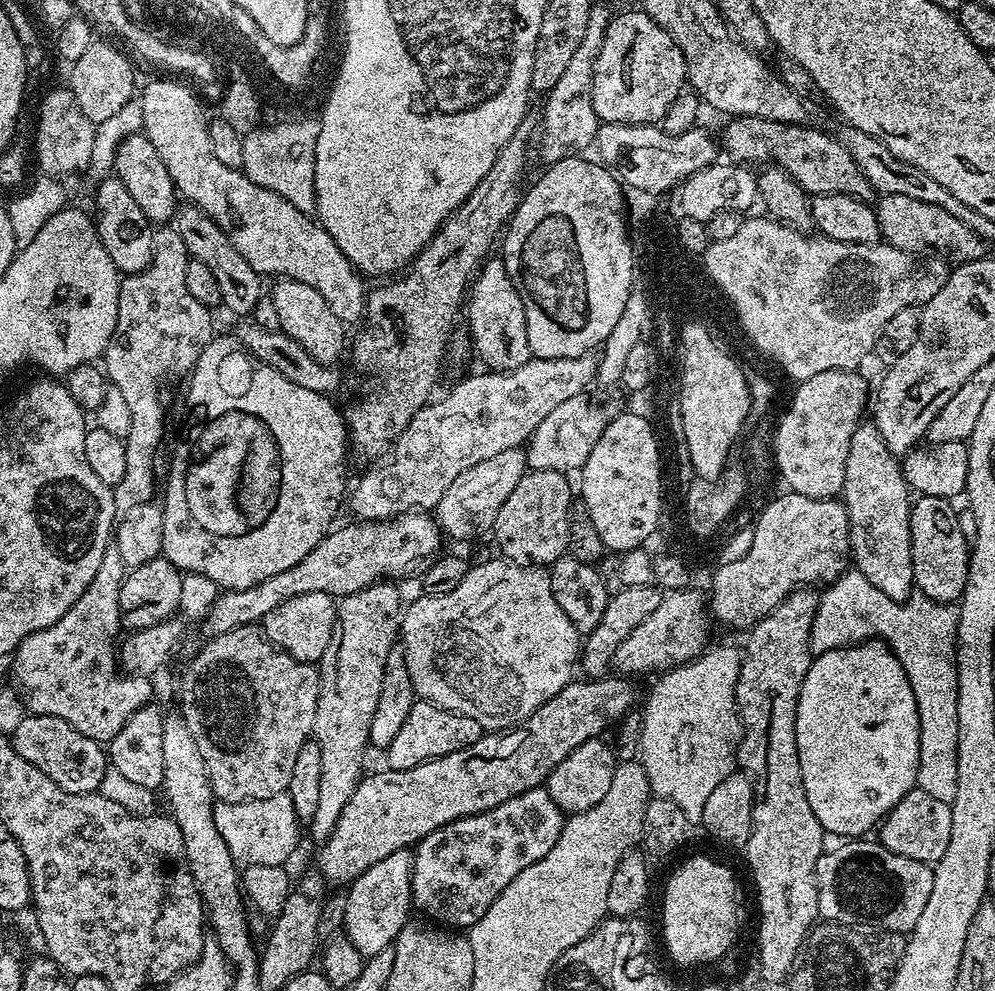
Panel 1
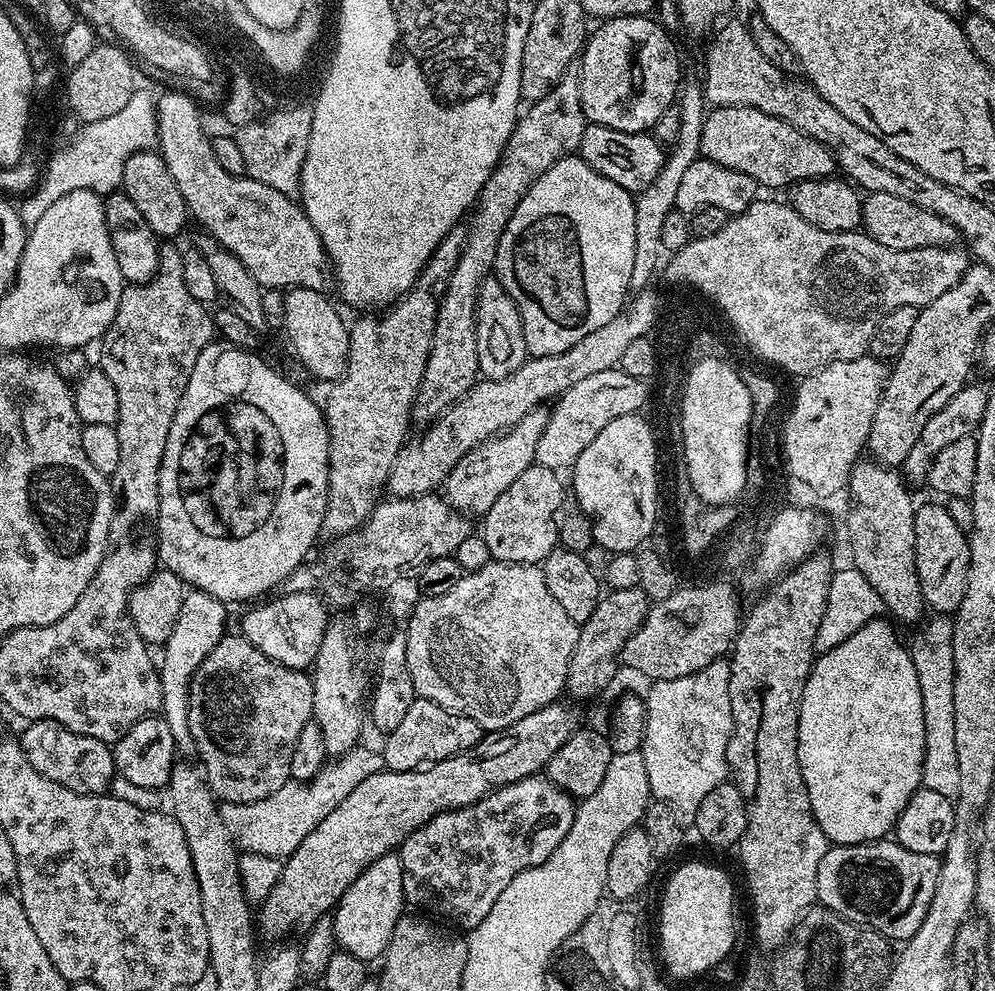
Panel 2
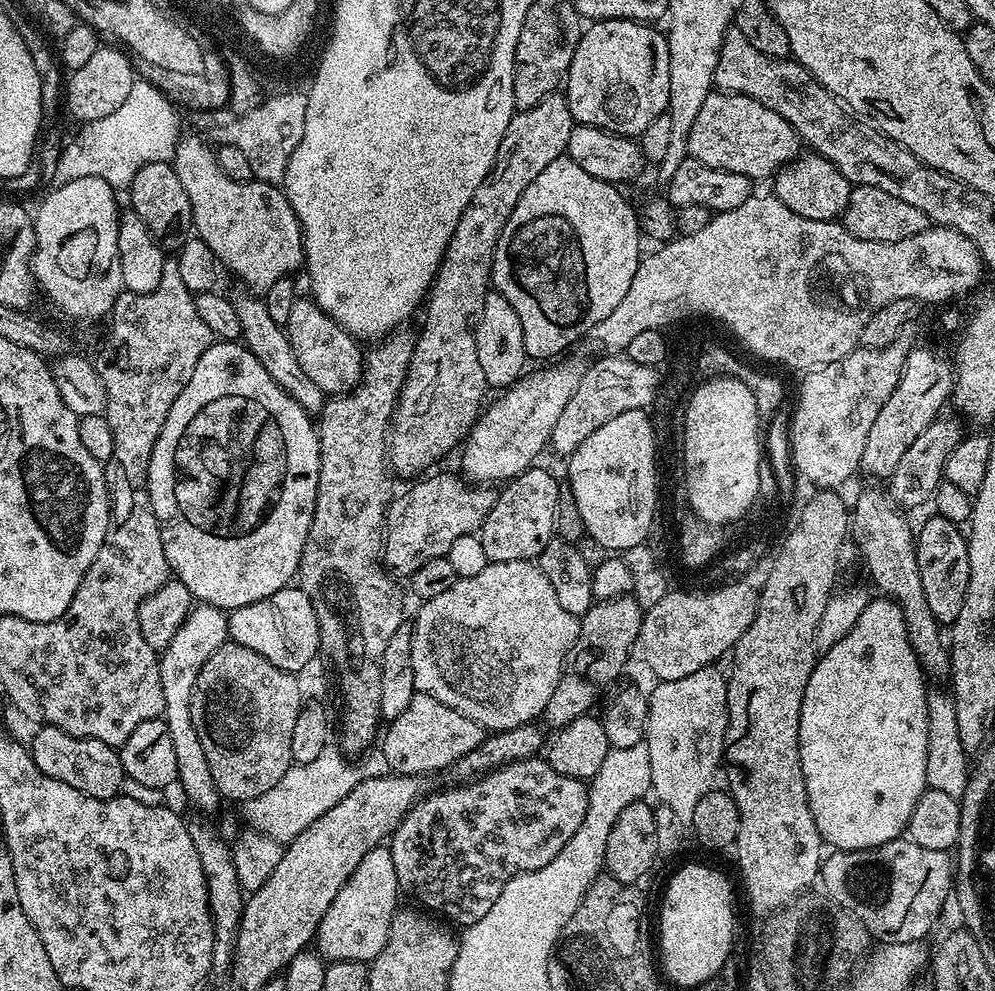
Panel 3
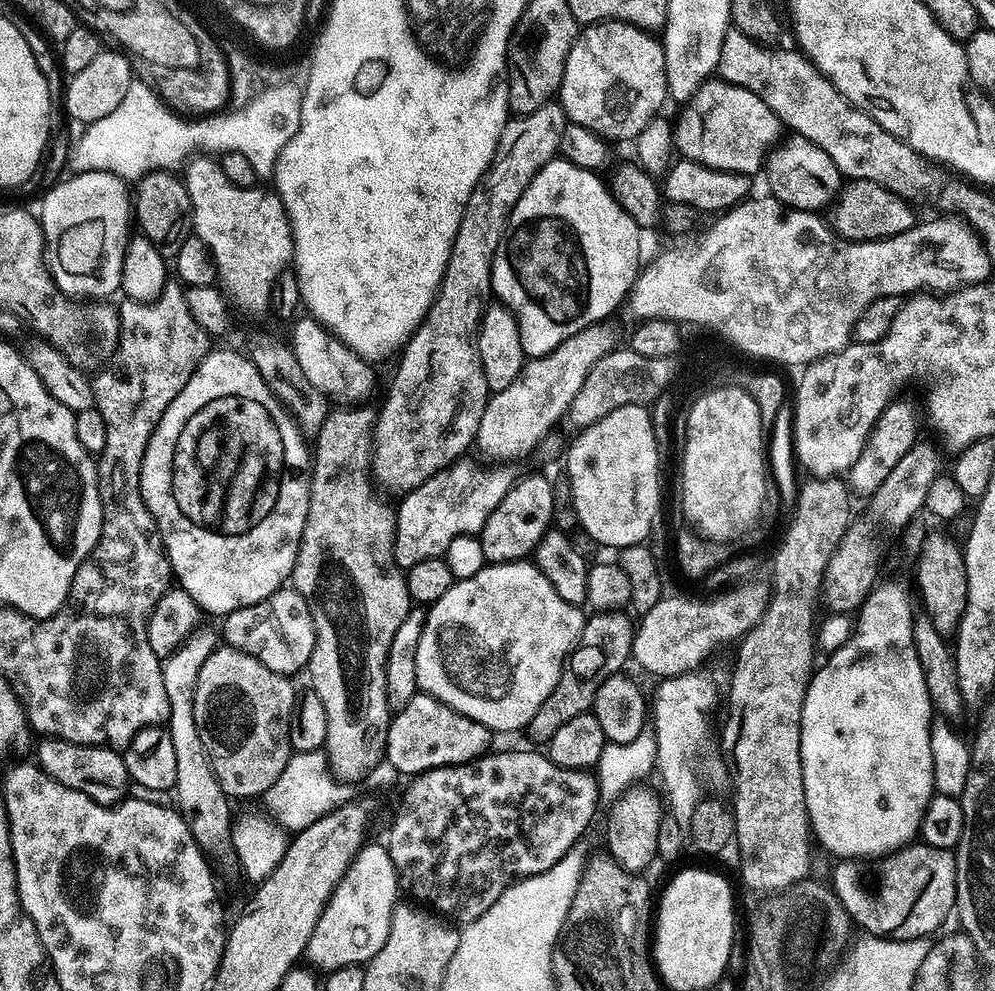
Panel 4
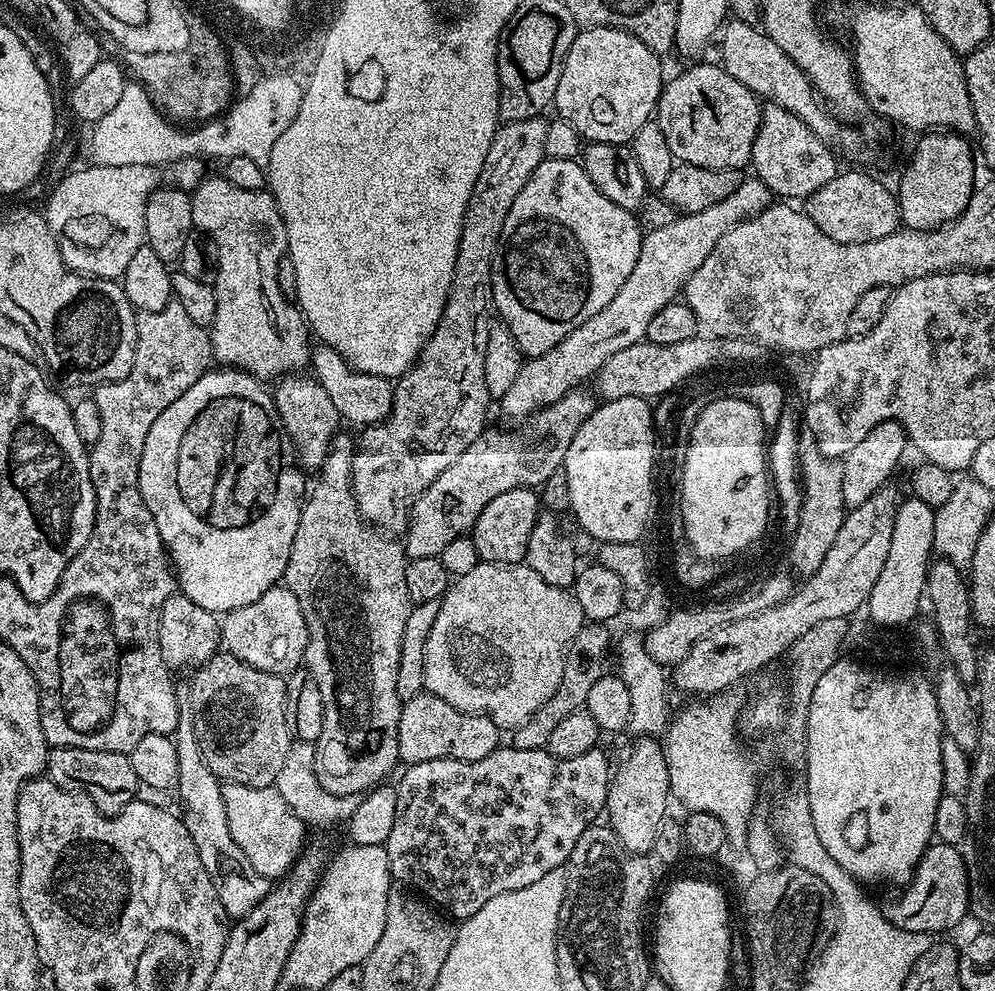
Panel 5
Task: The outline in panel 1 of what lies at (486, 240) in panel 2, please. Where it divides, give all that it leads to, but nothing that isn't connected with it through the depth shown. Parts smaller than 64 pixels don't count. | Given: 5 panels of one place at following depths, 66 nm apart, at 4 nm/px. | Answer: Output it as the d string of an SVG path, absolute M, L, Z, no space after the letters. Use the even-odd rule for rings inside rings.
M599 2L593 3L590 18L586 18L586 34L582 34L582 42L574 50L570 58L570 66L558 82L543 97L544 117L540 120L540 152L545 156L545 161L555 162L565 160L568 156L583 153L583 148L593 143L596 138L598 121L594 114L592 102L592 78L594 62L598 50L602 46L602 38L606 26L612 21L613 13L607 12Z

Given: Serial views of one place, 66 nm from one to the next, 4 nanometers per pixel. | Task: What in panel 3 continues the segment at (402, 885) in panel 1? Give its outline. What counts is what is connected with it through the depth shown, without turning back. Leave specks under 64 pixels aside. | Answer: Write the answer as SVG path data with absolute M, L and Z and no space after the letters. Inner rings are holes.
M381 846L370 850L358 862L358 870L350 874L346 886L338 890L330 910L322 918L316 931L315 947L325 961L363 960L372 961L386 946L390 934L392 918L398 911L396 896L400 892L400 883L394 874L394 858L391 847Z

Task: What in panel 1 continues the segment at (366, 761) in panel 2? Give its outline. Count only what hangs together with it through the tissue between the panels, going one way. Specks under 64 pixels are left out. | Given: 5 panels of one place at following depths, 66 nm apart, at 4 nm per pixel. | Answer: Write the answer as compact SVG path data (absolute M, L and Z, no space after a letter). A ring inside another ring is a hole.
M285 792L268 799L247 800L237 804L220 802L215 805L213 812L214 823L237 865L285 865L298 844L301 825L293 800Z

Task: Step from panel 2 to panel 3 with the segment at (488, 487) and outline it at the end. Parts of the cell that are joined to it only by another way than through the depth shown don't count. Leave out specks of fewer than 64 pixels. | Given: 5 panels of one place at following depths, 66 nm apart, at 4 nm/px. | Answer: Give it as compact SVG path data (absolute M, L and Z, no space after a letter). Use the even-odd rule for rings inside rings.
M572 360L565 364L556 363L560 362L537 367L540 368L537 372L529 371L521 376L511 388L497 395L500 397L492 405L489 403L481 411L462 444L463 475L469 481L480 486L495 485L495 480L507 482L533 467L537 463L536 455L549 447L554 426L558 426L558 417L562 410L566 410L566 402L570 402L574 390L578 390L582 375L581 365Z

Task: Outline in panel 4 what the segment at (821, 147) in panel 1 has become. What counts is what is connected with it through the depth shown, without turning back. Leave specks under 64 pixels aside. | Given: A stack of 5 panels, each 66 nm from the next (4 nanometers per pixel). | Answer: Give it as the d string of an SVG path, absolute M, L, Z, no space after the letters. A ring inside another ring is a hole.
M709 78L697 86L696 93L683 101L680 117L674 120L674 148L685 160L693 160L707 168L717 168L723 172L737 172L746 178L763 169L765 159L773 144L781 137L782 125L779 118L750 90L728 80Z

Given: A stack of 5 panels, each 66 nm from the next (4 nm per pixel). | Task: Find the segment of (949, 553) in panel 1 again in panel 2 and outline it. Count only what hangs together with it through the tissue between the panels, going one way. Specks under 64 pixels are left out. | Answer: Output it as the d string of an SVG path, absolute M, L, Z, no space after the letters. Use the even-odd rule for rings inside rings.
M924 504L916 508L916 517L914 518L914 558L916 559L916 573L918 574L918 582L922 586L922 598L925 605L933 613L936 614L955 614L958 606L962 602L962 598L966 594L966 582L968 581L968 571L970 570L970 546L968 541L970 539L969 533L962 530L962 526L958 526L958 522L954 522L954 518L950 518L947 507L941 504Z

